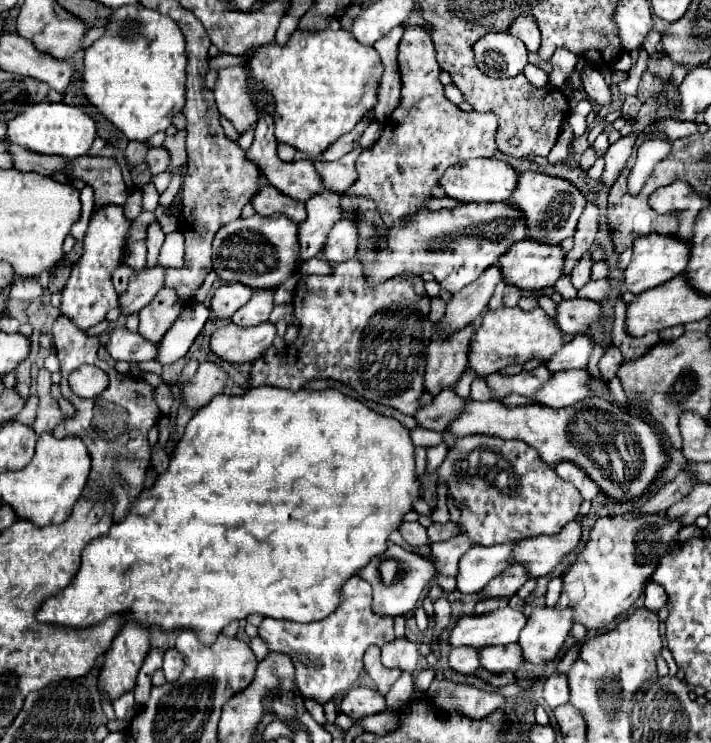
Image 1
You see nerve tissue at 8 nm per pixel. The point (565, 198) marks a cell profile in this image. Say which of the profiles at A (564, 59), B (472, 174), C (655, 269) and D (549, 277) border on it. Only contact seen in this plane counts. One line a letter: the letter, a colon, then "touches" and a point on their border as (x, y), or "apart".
A: apart
B: touches (515, 187)
C: apart
D: touches (543, 240)

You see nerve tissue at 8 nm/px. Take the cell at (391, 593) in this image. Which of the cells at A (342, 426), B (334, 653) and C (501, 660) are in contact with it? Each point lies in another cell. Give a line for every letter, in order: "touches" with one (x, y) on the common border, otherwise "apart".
A: touches (373, 558)
B: touches (372, 597)
C: apart

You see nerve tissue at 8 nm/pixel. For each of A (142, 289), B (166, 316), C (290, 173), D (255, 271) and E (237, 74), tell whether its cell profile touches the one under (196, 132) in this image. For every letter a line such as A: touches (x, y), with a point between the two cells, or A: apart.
A: touches (164, 277)
B: touches (176, 293)
C: touches (253, 161)
D: touches (214, 237)
E: touches (216, 103)

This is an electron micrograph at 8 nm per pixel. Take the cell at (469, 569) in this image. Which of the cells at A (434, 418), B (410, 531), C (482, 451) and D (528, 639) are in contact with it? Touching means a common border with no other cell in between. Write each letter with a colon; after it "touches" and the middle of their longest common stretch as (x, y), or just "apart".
A: apart
B: apart
C: touches (497, 543)
D: apart

